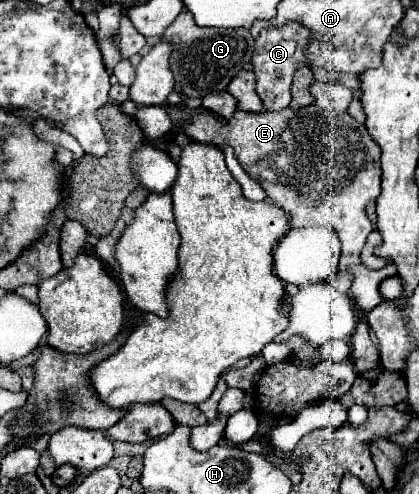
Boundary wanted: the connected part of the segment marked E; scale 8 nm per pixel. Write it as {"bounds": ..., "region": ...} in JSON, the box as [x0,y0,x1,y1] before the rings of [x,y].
{"bounds":[184,103,398,313],"region":[[[312,103],[300,109],[282,109],[282,111],[262,111],[262,113],[248,113],[248,111],[236,111],[232,119],[220,119],[212,113],[198,113],[192,123],[184,129],[184,133],[198,143],[208,145],[230,145],[236,153],[236,159],[240,161],[242,169],[266,191],[268,199],[274,201],[288,217],[290,217],[290,229],[302,229],[302,227],[330,227],[340,237],[342,255],[340,255],[340,271],[346,271],[352,275],[352,287],[350,297],[354,303],[370,313],[386,299],[380,293],[382,281],[388,277],[398,275],[394,265],[386,265],[384,269],[370,269],[360,261],[360,251],[366,245],[366,237],[374,231],[374,225],[366,213],[366,207],[370,201],[376,201],[380,195],[380,147],[368,133],[364,123],[358,123],[350,113],[334,115],[326,111],[324,107]]]}

